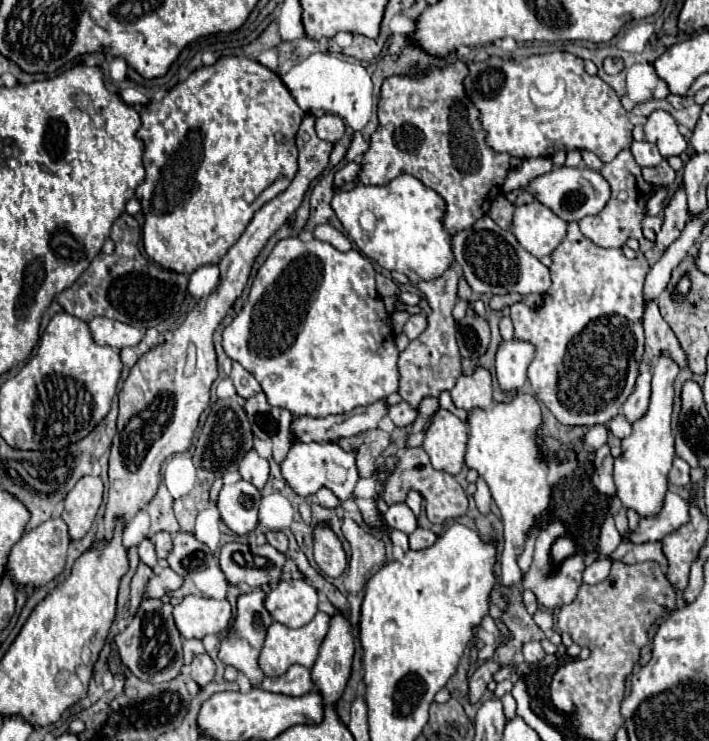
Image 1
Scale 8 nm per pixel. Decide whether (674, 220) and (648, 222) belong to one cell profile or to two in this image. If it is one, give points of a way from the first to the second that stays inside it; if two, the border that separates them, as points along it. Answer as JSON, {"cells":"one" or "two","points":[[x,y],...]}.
{"cells":"two","points":[[655,242],[656,236],[658,235],[658,232],[660,232],[661,227],[664,223],[663,215]]}

